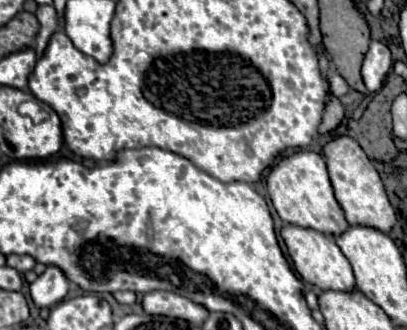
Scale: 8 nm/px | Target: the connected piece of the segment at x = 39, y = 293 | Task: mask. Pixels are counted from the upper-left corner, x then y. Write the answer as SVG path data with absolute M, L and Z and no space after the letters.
M48 265L46 271L30 285L30 295L38 307L52 307L66 297L68 287L70 281L62 273L62 269L56 265Z

